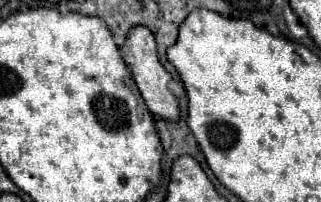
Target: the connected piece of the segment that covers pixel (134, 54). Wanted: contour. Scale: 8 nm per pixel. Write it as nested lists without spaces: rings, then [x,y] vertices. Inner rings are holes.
[[[136,25],[136,29],[132,29],[132,33],[128,33],[126,37],[126,43],[120,47],[120,53],[122,53],[122,59],[126,63],[126,67],[130,69],[136,85],[138,85],[138,91],[146,103],[146,107],[156,115],[156,117],[162,117],[162,119],[178,119],[178,101],[176,97],[170,93],[168,89],[168,83],[172,81],[172,75],[162,67],[162,63],[158,61],[158,55],[156,55],[156,41],[150,33],[150,29],[144,29],[144,25]]]

